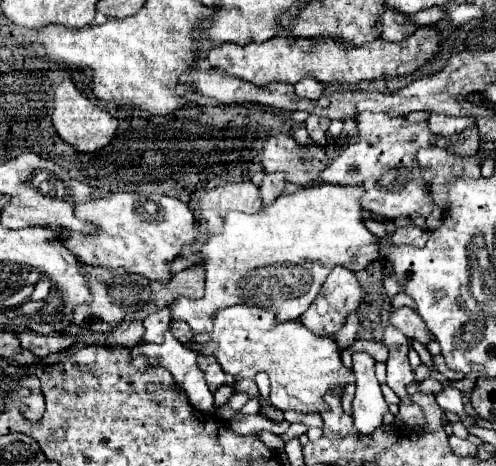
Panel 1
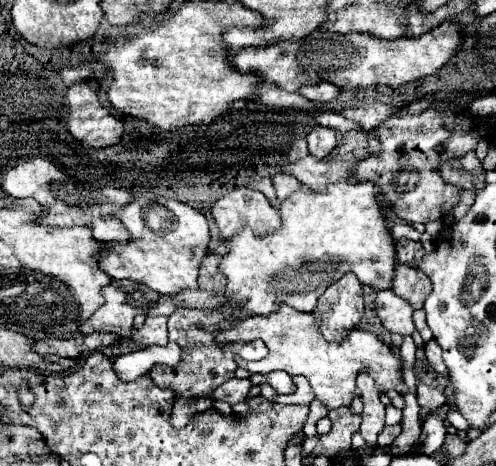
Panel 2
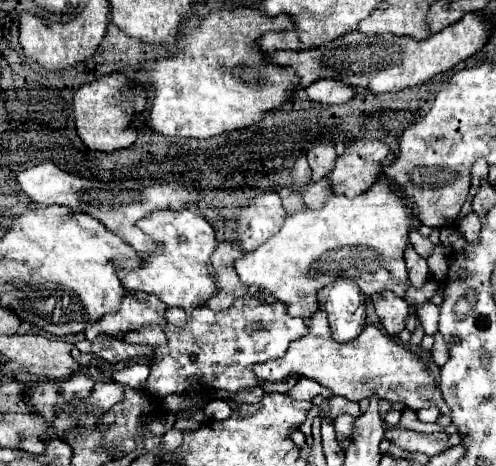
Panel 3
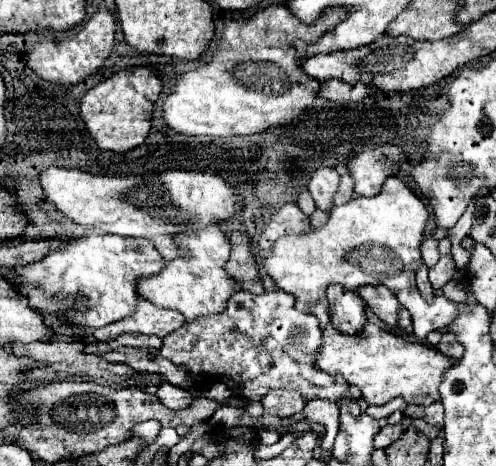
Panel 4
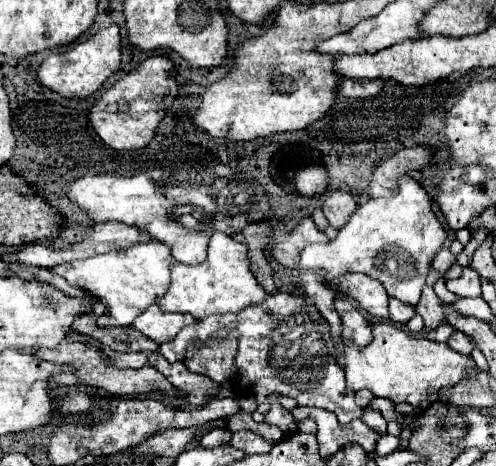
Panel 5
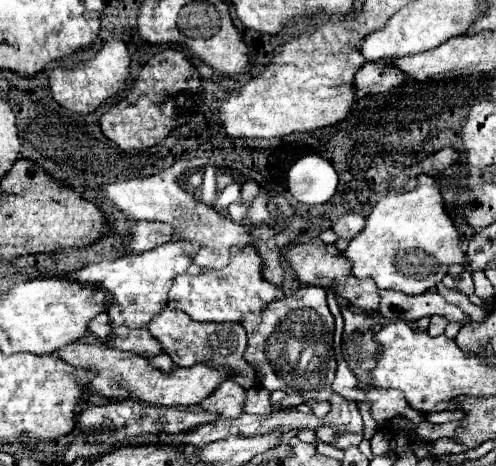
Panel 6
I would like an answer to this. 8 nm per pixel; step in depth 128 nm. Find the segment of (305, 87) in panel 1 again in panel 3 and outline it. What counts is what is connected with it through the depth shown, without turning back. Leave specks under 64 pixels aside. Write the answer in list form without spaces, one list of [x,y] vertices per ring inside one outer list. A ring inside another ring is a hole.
[[[318,80],[306,88],[306,94],[312,102],[330,106],[330,104],[344,104],[354,96],[354,88],[340,82],[340,80]]]

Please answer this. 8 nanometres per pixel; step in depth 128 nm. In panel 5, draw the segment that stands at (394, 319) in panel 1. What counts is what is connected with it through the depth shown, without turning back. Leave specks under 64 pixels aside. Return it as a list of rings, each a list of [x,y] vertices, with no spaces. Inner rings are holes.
[[[346,276],[338,282],[340,294],[354,298],[368,314],[388,318],[388,292],[386,288],[368,276]]]

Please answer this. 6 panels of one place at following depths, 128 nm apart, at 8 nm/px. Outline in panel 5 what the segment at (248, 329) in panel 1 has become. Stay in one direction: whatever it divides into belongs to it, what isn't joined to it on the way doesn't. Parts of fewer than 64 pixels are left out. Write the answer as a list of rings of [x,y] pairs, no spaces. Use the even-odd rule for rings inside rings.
[[[374,324],[374,340],[364,348],[344,342],[344,338],[340,338],[340,344],[342,350],[336,350],[336,362],[344,368],[350,390],[368,388],[376,398],[388,398],[394,404],[408,402],[420,410],[430,408],[438,400],[438,392],[442,388],[472,374],[472,368],[476,366],[470,356],[458,354],[446,344],[416,338],[390,324]]]

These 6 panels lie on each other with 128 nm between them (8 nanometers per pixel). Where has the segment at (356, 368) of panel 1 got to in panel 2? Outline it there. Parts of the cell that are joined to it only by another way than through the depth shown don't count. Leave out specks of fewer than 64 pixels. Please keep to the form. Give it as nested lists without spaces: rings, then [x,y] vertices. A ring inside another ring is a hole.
[[[360,372],[358,388],[360,388],[362,402],[364,402],[360,434],[368,444],[376,446],[376,436],[384,428],[384,404],[380,402],[380,396],[378,396],[380,392],[376,388],[376,382],[372,382],[368,372]]]

